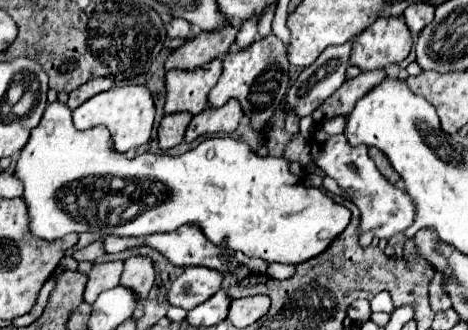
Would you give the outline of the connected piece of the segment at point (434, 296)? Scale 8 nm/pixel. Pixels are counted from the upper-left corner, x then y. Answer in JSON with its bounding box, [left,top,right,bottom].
[429,272,451,312]

